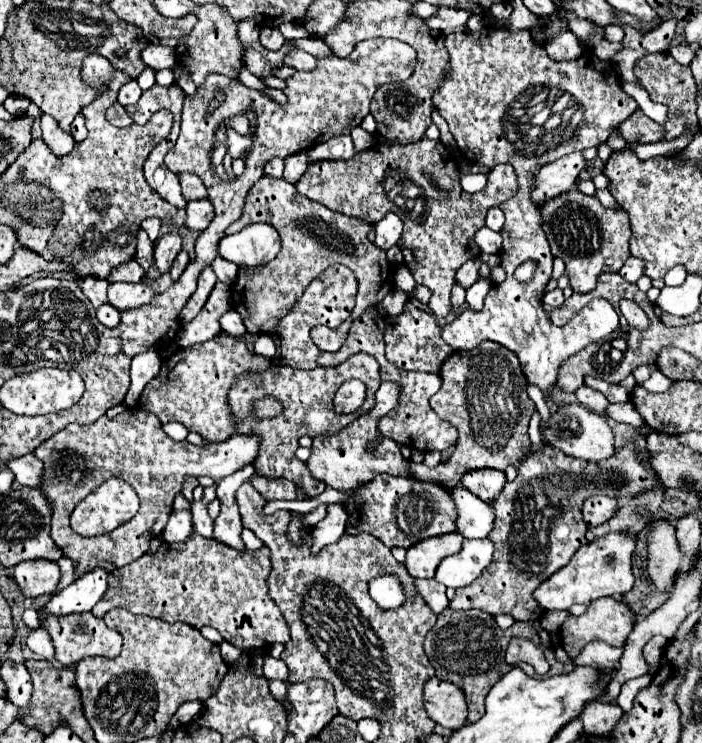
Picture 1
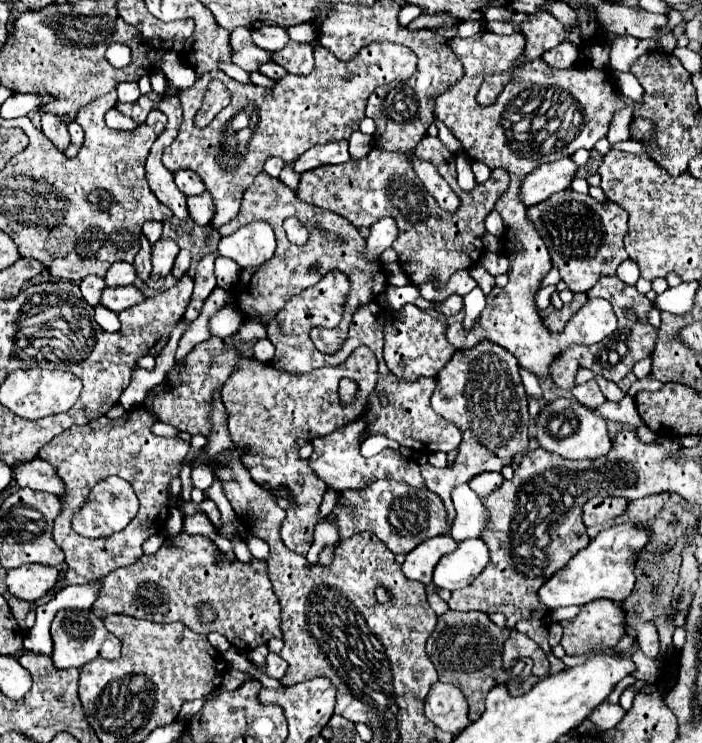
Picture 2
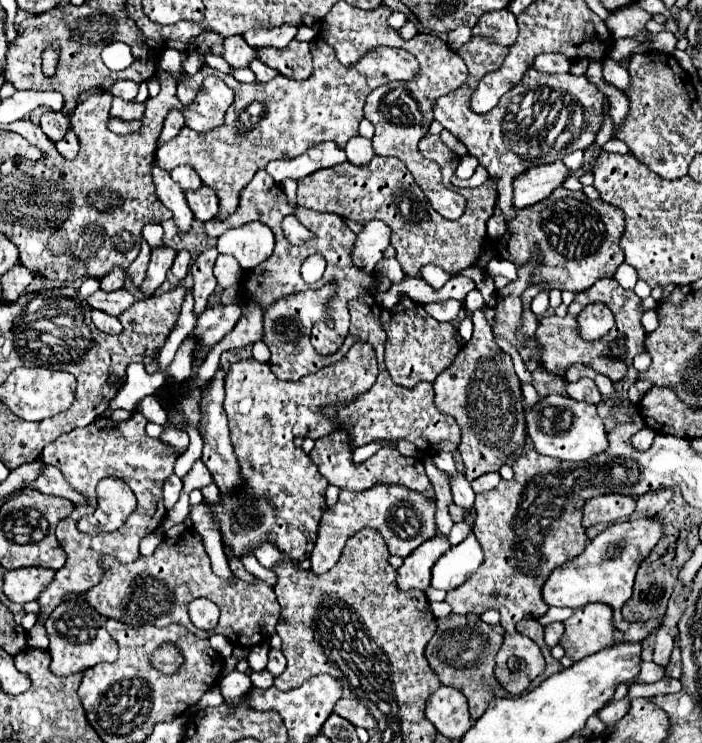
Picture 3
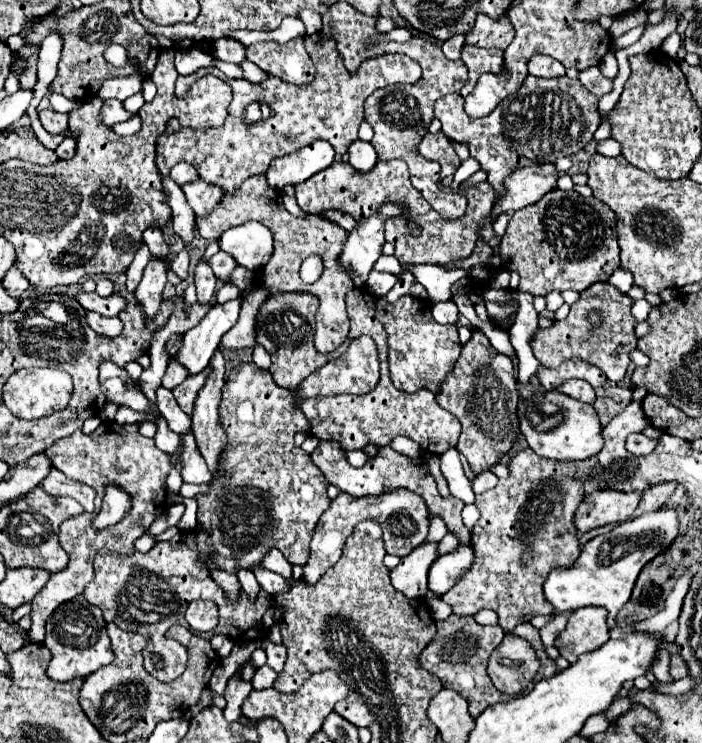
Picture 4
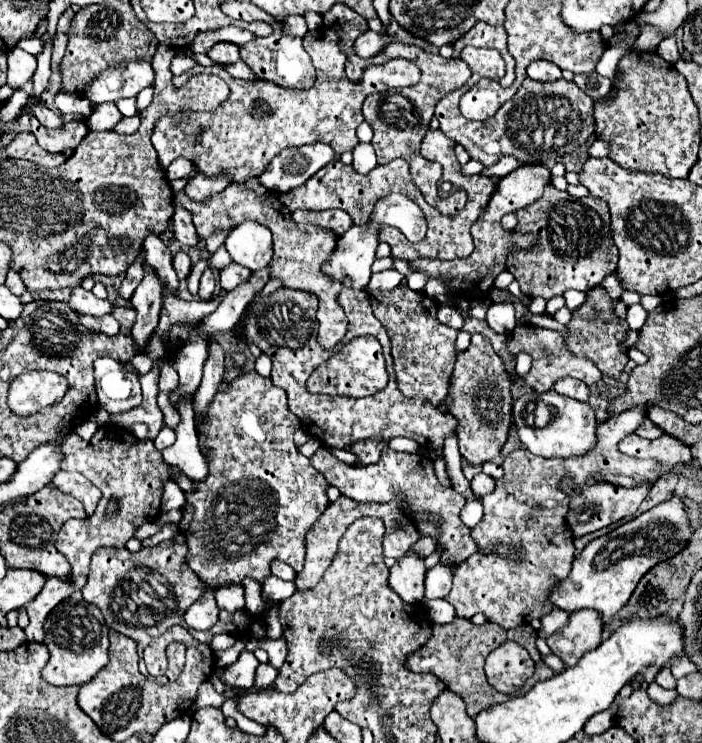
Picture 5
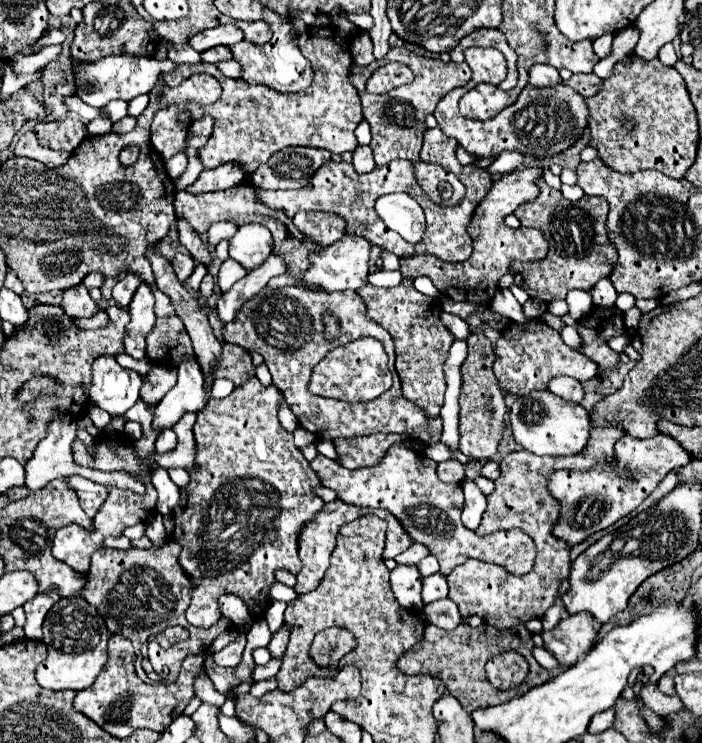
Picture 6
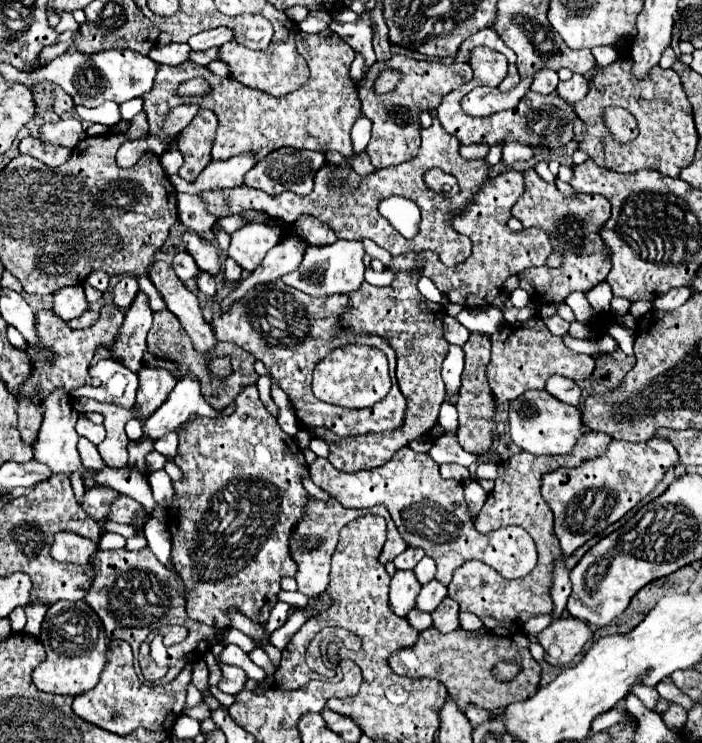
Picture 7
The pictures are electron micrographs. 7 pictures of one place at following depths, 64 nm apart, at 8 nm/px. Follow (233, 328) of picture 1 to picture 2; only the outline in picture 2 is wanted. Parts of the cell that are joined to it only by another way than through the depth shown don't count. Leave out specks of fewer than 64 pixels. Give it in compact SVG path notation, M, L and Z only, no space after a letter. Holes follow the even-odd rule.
M224 306L220 308L220 312L216 312L216 316L212 316L212 320L208 320L210 334L218 336L220 340L226 340L238 332L242 320L244 316L236 306Z

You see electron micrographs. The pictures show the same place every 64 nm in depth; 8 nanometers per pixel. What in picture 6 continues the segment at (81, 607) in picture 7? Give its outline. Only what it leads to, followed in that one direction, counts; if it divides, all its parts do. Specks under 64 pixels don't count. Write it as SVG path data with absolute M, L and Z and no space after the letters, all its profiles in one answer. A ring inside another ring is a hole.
M82 596L58 600L44 620L42 642L48 648L46 660L36 668L36 680L48 690L86 690L106 664L106 642L110 638L104 618Z

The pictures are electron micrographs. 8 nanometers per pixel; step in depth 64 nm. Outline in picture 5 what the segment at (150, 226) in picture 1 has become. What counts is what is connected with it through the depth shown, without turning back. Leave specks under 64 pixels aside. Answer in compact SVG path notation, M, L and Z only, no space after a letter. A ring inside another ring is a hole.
M148 236L144 240L144 254L146 264L156 272L162 286L170 292L178 292L178 276L172 268L172 254L160 240L160 236Z

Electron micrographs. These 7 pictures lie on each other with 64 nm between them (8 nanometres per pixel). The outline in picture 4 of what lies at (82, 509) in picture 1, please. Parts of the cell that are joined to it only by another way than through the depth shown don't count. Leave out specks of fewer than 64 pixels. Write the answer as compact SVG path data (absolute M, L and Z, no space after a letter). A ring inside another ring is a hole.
M108 486L104 502L102 502L102 510L94 518L96 520L94 526L96 528L108 528L108 526L120 522L130 508L128 500L130 500L130 496L124 490L120 490L116 486Z

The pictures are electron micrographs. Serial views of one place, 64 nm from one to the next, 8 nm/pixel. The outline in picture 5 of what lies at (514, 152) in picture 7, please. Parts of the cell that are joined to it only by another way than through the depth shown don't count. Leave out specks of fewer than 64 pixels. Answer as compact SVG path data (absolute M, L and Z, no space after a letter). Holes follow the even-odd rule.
M504 156L504 160L492 164L492 168L484 168L486 170L486 176L490 178L502 178L506 174L510 174L512 170L516 170L520 166L518 160L512 160L512 156Z

